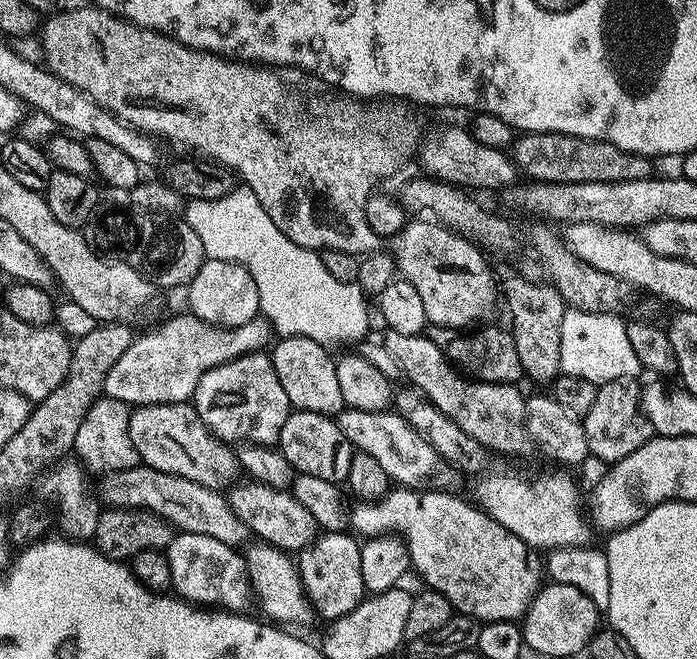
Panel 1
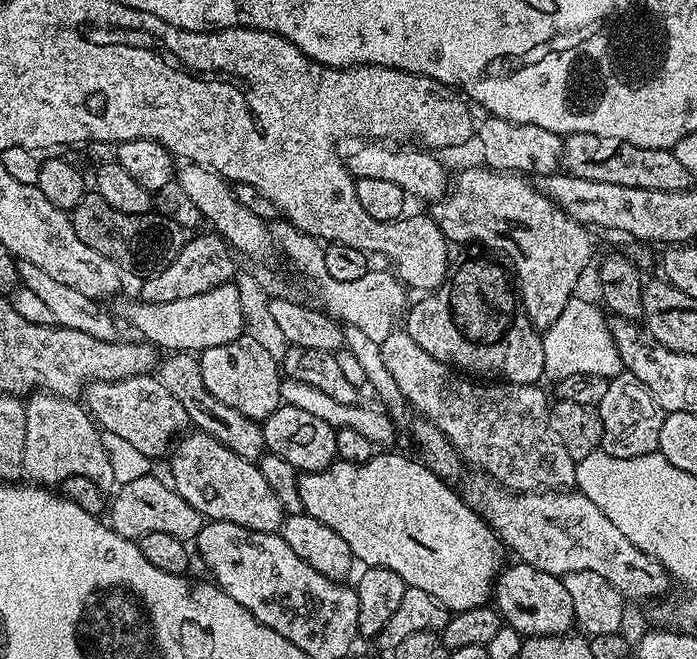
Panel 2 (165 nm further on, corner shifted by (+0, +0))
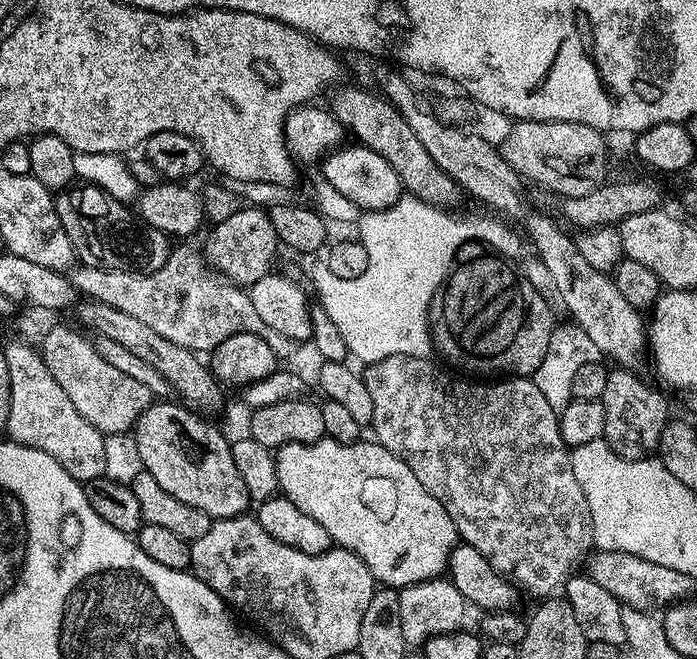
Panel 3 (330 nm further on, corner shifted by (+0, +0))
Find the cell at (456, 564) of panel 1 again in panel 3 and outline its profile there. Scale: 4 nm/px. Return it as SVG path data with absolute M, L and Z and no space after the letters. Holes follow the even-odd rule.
M325 438L309 444L290 442L275 449L280 492L294 502L298 510L322 522L339 547L362 558L370 574L381 585L399 590L407 584L443 577L452 549L458 543L456 527L450 514L446 514L446 506L442 506L442 502L438 502L438 498L434 498L434 494L430 494L418 478L414 478L414 470L410 470L402 458L381 444L364 443L343 444Z

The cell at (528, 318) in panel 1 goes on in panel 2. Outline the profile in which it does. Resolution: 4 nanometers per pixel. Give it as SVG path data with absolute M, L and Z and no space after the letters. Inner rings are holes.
M487 166L457 171L448 193L442 199L433 201L429 208L428 214L450 242L477 240L493 248L497 257L505 256L500 258L507 261L510 268L512 263L511 271L514 273L520 304L530 322L537 330L554 326L566 304L577 295L580 275L587 270L592 260L593 233L585 225L565 214L550 198L543 196L531 179L520 174L498 172Z

